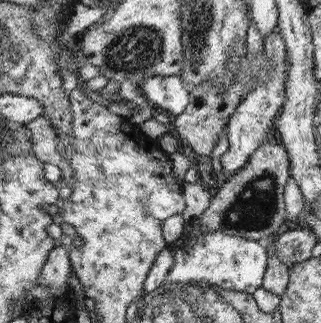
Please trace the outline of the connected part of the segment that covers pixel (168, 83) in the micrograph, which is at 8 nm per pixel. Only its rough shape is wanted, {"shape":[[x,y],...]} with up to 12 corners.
{"shape":[[179,75],[150,76],[140,88],[172,118],[190,102]]}

